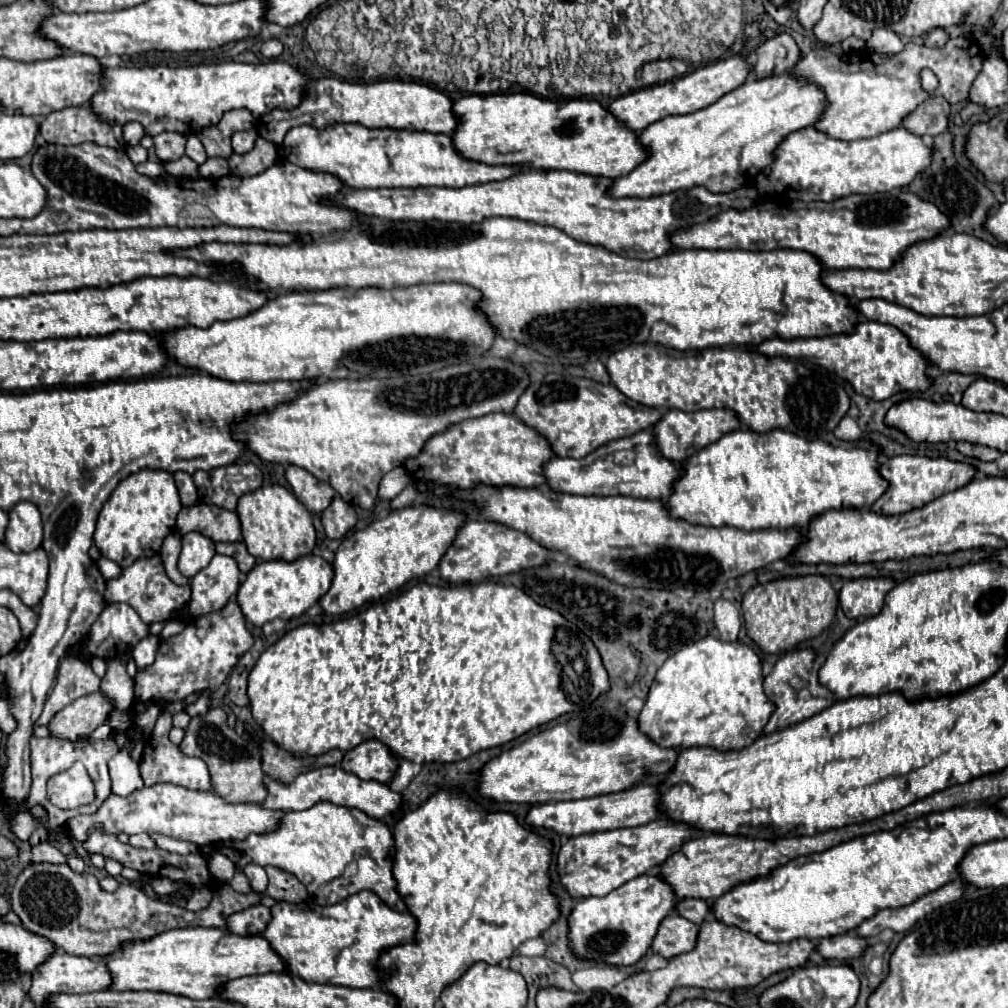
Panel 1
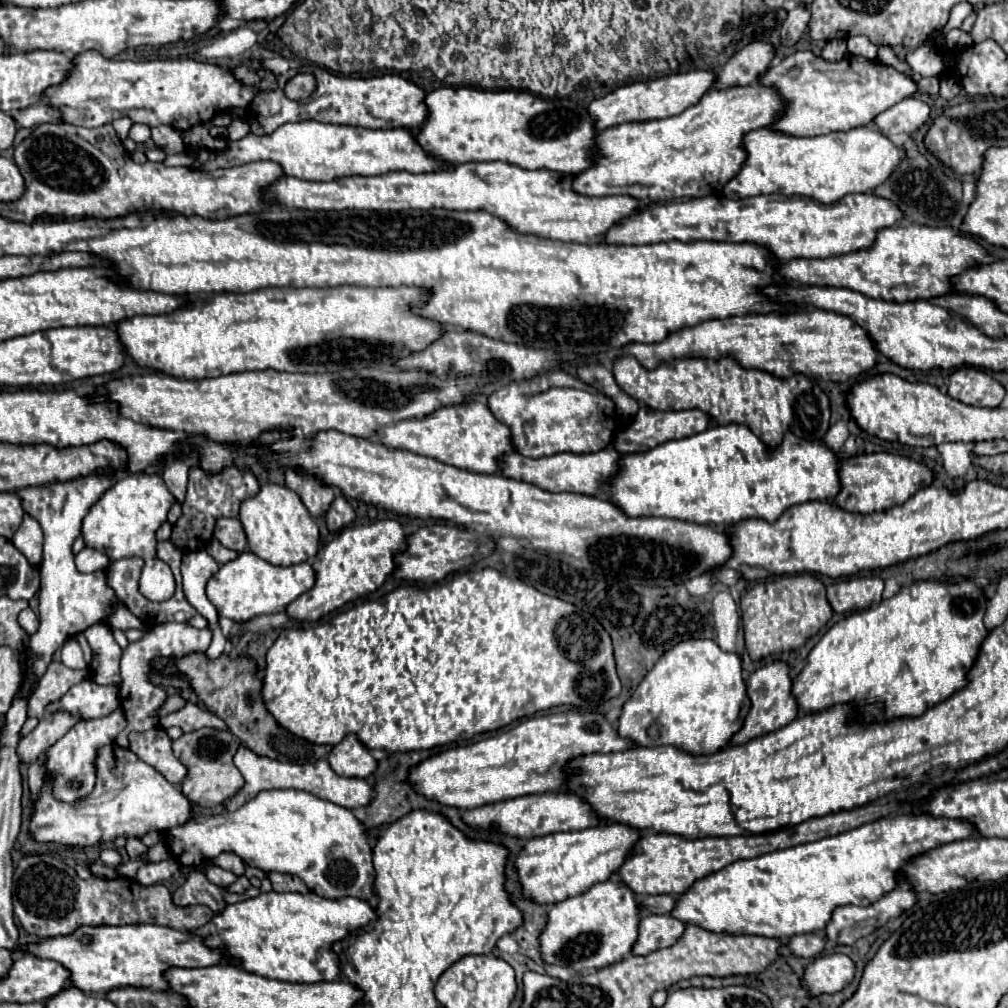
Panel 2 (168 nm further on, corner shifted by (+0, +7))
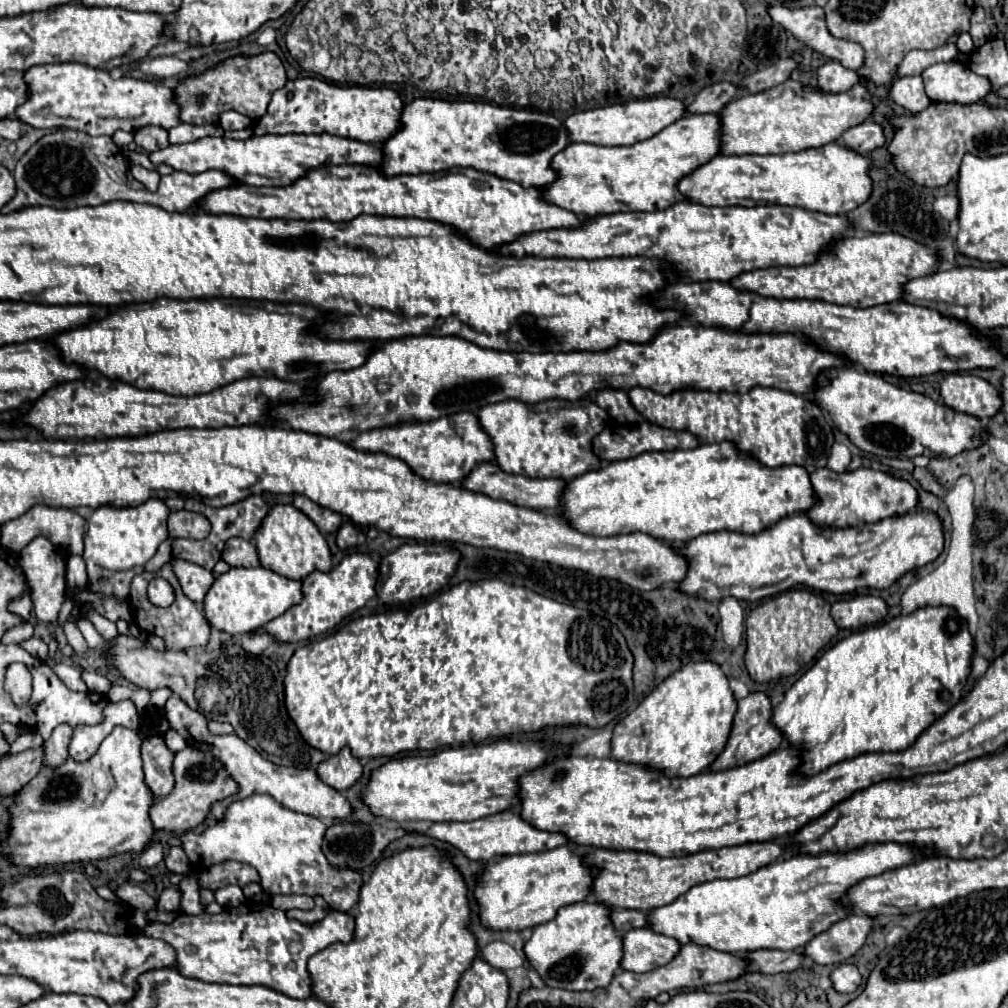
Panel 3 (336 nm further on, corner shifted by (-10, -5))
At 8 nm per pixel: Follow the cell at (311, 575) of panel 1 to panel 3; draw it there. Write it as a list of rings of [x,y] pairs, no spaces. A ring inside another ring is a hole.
[[[263,566],[257,568],[231,568],[221,574],[205,596],[205,618],[217,630],[223,630],[231,636],[239,636],[257,628],[263,628],[267,622],[281,616],[289,606],[301,602],[303,590],[301,582],[279,576],[273,570]]]

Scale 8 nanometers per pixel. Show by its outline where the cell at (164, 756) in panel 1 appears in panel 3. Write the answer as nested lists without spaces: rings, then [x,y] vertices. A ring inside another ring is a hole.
[[[145,738],[141,744],[145,782],[153,790],[155,798],[165,798],[175,788],[173,776],[173,752],[163,738]]]

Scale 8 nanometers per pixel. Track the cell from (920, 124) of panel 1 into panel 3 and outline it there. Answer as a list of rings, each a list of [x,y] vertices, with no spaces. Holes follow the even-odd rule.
[[[863,122],[861,126],[849,128],[841,140],[845,142],[845,146],[857,150],[859,154],[869,154],[885,146],[885,130],[877,122]]]

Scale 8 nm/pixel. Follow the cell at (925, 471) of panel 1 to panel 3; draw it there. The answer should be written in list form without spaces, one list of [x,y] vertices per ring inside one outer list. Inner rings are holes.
[[[821,468],[811,474],[811,482],[817,494],[817,504],[807,510],[807,514],[809,518],[813,518],[813,522],[817,522],[817,526],[825,526],[827,530],[863,526],[889,516],[901,516],[913,512],[919,504],[919,494],[907,480],[895,478],[887,472],[879,472],[873,468],[857,468],[841,474],[829,468]]]

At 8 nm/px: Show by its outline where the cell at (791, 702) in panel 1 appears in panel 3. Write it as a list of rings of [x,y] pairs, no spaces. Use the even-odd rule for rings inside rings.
[[[751,692],[743,700],[739,700],[739,710],[737,718],[733,722],[733,730],[729,736],[729,742],[719,754],[719,758],[711,764],[711,770],[727,770],[733,766],[743,766],[747,762],[753,762],[773,750],[779,748],[783,742],[783,732],[773,724],[773,704],[765,692]]]

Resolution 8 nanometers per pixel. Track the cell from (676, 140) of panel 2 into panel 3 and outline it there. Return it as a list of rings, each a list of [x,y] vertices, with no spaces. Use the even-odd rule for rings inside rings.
[[[687,114],[663,128],[649,140],[631,144],[631,146],[599,146],[599,144],[569,144],[557,158],[553,158],[553,168],[559,172],[557,182],[543,190],[545,200],[553,202],[565,210],[575,212],[577,216],[603,216],[617,212],[657,212],[665,210],[671,204],[679,202],[679,180],[695,172],[699,166],[707,164],[721,152],[723,124],[717,114]]]

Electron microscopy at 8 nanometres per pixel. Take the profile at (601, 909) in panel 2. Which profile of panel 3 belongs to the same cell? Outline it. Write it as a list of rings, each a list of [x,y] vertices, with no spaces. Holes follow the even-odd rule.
[[[583,900],[563,906],[557,916],[539,924],[525,942],[527,960],[551,988],[595,990],[609,986],[613,974],[621,968],[623,936],[615,930],[611,908],[597,900]]]

